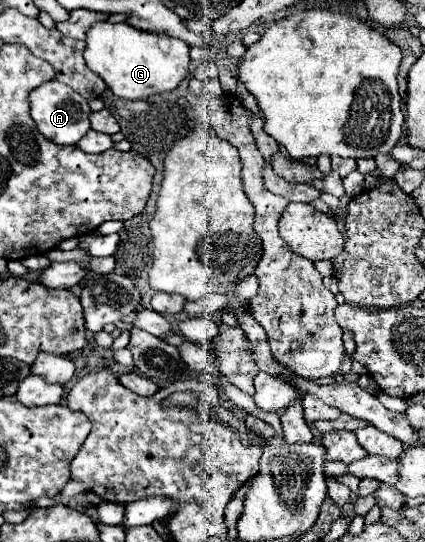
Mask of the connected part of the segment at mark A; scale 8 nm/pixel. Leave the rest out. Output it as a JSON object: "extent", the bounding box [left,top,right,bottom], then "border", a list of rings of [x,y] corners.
{"extent":[30,80,90,146],"border":[[[56,80],[44,82],[36,90],[30,92],[30,116],[36,122],[38,130],[52,142],[62,146],[74,146],[78,140],[90,130],[90,106],[88,100],[82,98],[78,92],[68,88],[66,84],[60,84]]]}

